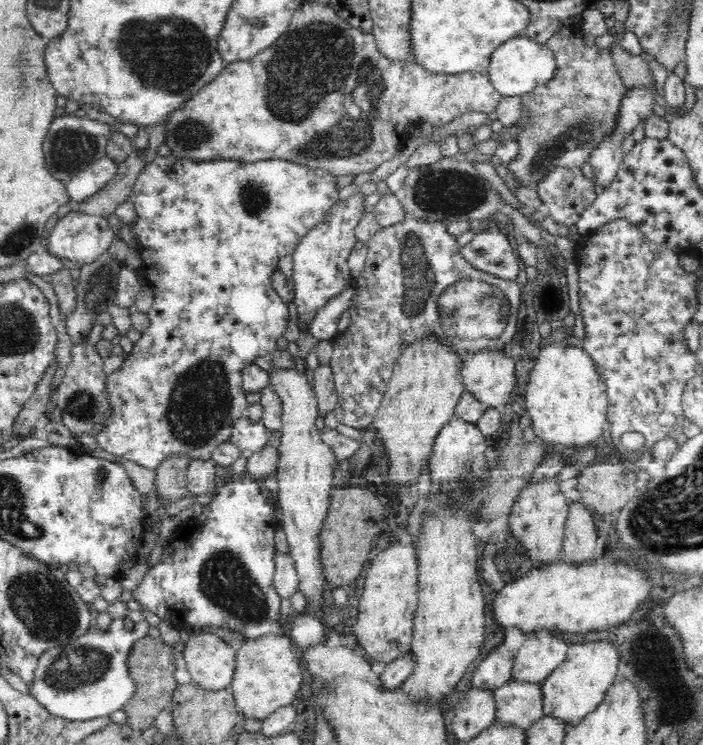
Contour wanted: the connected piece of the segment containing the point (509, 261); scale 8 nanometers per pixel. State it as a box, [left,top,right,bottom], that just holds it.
[459,230,518,281]

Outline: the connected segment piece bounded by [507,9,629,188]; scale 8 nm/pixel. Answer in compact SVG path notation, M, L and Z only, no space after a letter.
M584 9L580 22L573 27L563 27L546 43L558 63L556 77L546 85L541 85L531 93L521 96L522 114L517 122L520 128L520 134L517 137L519 153L507 164L508 169L516 175L516 181L522 186L533 188L549 170L552 170L553 166L581 167L584 162L588 162L592 152L600 146L600 142L611 138L618 128L620 110L622 110L623 100L627 97L629 89L616 68L612 49L600 50L598 48L598 38L604 36L606 31L606 17L602 12L598 9Z

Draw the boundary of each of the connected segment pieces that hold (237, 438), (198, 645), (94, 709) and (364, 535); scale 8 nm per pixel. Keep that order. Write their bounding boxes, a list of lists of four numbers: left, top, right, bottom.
[[230,412,269,454],[183,632,237,689],[29,610,149,721],[320,486,386,588]]

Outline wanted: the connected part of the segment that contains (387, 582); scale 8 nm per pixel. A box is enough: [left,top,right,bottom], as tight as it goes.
[348,541,420,662]

